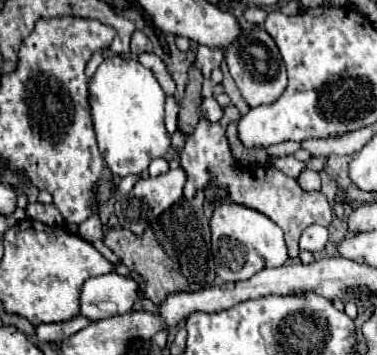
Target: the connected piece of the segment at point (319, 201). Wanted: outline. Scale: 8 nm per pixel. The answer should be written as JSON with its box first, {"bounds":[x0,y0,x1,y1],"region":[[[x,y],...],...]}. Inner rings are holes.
{"bounds":[181,105,333,259],"region":[[[229,105],[229,107],[225,107],[225,115],[221,117],[221,121],[211,123],[207,119],[201,119],[197,123],[195,131],[187,137],[187,143],[181,149],[181,167],[185,169],[185,175],[187,175],[187,181],[183,187],[183,197],[191,199],[197,189],[203,189],[207,185],[207,181],[213,181],[219,187],[225,187],[227,193],[231,195],[233,203],[253,207],[253,209],[265,213],[269,219],[273,219],[285,233],[289,259],[297,259],[299,257],[297,243],[299,243],[303,229],[307,229],[313,223],[329,227],[331,217],[333,217],[331,205],[323,193],[303,191],[293,177],[287,177],[285,173],[281,173],[269,165],[267,167],[237,165],[229,151],[227,139],[225,139],[225,127],[229,125],[229,121],[237,121],[239,117],[241,117],[239,111],[233,105]],[[207,169],[211,169],[211,173],[207,173]]]}

